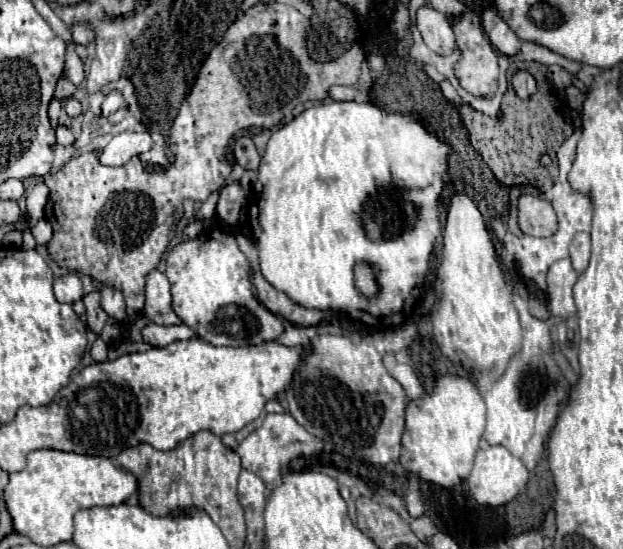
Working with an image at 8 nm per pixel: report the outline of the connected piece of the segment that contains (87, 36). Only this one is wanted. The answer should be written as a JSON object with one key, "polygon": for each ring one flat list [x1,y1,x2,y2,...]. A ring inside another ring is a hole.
{"polygon":[[82,25,72,27,72,35,74,35,74,41,82,43,82,45,86,45,86,43,90,43,94,39,94,31,90,31,88,27,82,27]]}

